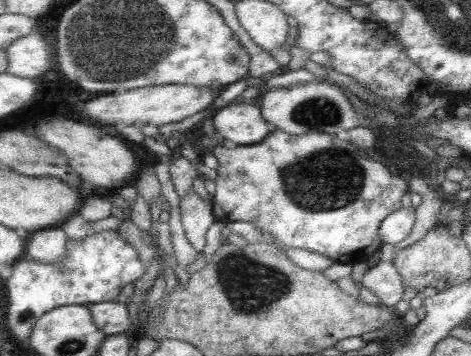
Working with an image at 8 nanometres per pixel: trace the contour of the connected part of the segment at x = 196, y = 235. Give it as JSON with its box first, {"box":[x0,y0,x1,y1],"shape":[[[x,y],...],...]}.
{"box":[179,186,214,251],"shape":[[[190,186],[184,194],[184,198],[179,200],[179,215],[188,244],[197,251],[202,251],[204,234],[214,221],[211,201],[201,199]]]}

